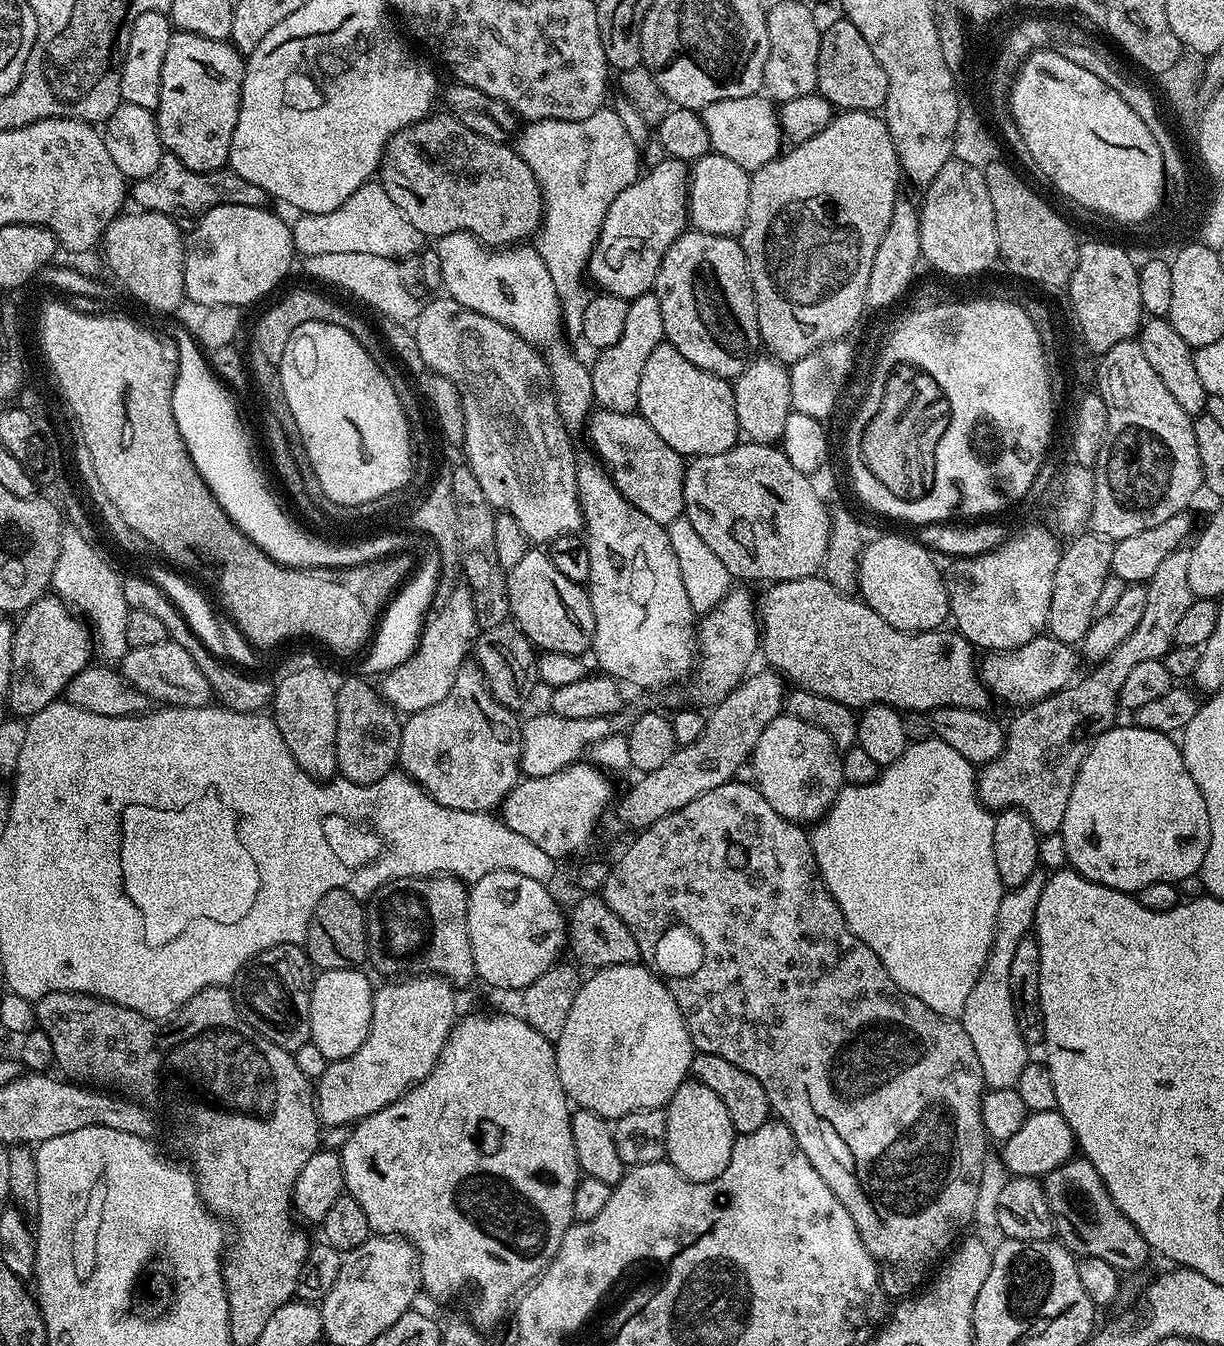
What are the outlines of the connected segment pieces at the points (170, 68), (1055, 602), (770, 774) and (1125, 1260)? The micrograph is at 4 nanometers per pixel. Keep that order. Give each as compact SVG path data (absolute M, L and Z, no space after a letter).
M173 31L166 59L162 61L160 105L155 108L154 115L163 147L190 170L214 172L223 169L227 160L229 163L234 152L245 63L245 57L228 40L211 40L198 34Z
M1080 534L1069 544L1072 545L1060 552L1060 561L1054 570L1047 631L1054 639L1076 646L1096 619L1094 606L1098 603L1102 586L1112 575L1113 541L1099 534Z
M781 714L772 719L766 730L762 730L750 757L750 769L756 775L754 783L762 798L766 798L766 802L770 802L782 818L804 826L807 820L819 820L832 807L836 795L844 787L846 781L841 759L834 742L830 742L818 726Z
M1070 1159L1043 1177L1042 1183L1055 1235L1077 1257L1102 1258L1102 1262L1110 1262L1110 1266L1114 1266L1120 1274L1147 1262L1150 1257L1148 1244L1142 1234L1138 1234L1134 1222L1130 1222L1130 1218L1114 1206L1098 1170L1094 1170L1090 1161Z

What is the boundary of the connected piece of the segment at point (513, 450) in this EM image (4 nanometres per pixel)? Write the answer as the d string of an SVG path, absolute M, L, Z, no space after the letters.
M443 299L427 301L423 305L420 316L414 321L414 335L426 368L435 375L450 378L450 382L454 382L454 386L458 386L462 398L462 410L466 414L466 434L464 435L462 451L464 451L465 458L468 459L465 460L467 468L474 474L474 478L478 478L478 486L482 486L482 494L486 494L486 498L492 503L493 509L514 518L514 522L518 522L518 526L522 528L526 538L533 545L544 546L558 539L559 536L571 536L579 533L584 526L584 515L580 512L580 501L576 498L576 462L578 456L577 453L572 453L573 437L558 414L556 392L552 389L552 375L548 369L548 363L532 345L527 344L518 334L514 334L514 330L494 322L494 318L486 318L482 314L462 306L454 299Z

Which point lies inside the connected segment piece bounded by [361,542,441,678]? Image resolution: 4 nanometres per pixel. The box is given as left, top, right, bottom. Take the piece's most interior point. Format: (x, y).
(397, 632)

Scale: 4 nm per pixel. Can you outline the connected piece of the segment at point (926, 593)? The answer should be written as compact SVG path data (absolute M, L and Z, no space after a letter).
M880 536L877 540L869 539L860 554L858 573L858 592L864 603L869 604L890 626L903 632L931 632L939 629L940 624L949 619L948 585L945 577L935 569L931 561L931 551L908 536Z

